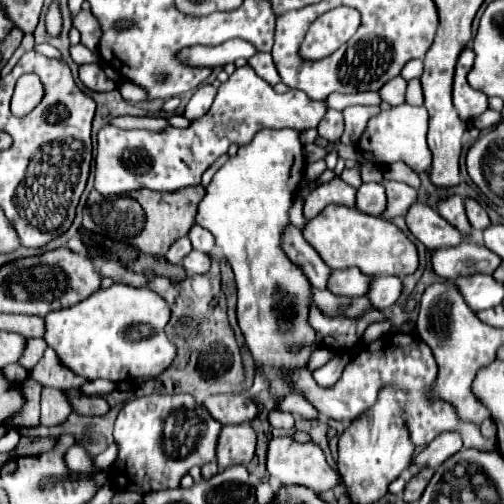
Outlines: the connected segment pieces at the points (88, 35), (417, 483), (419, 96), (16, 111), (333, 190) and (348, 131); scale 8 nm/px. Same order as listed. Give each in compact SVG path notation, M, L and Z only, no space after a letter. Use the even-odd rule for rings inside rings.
M81 11L79 15L73 17L73 27L81 31L81 43L91 51L95 51L101 37L99 21L95 21L95 17L89 11Z
M425 467L425 469L421 469L417 475L413 475L413 479L405 485L405 493L403 493L403 499L407 501L407 503L413 503L413 501L417 501L419 497L421 497L421 493L423 493L423 489L427 487L427 481L433 477L433 469L429 469L429 467Z
M419 79L409 81L409 85L407 85L407 103L411 103L411 105L423 105L423 93L421 93Z
M35 73L24 74L16 82L12 95L11 110L15 116L23 117L31 113L45 97L41 79Z
M335 177L333 181L323 183L311 191L311 195L305 201L303 213L307 219L313 219L325 209L325 205L331 205L331 203L355 207L355 193L357 193L355 187L347 185L341 177Z
M351 107L351 109L344 109L342 113L345 128L340 142L355 146L367 127L367 121L375 115L379 115L381 109L379 107Z

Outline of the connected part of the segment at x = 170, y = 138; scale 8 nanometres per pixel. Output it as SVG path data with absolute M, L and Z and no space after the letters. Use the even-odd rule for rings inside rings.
M245 65L235 69L227 83L219 85L209 113L201 119L191 121L191 125L185 129L165 127L163 131L125 131L113 125L105 125L97 137L99 151L95 159L95 189L103 195L121 195L137 189L177 191L183 187L199 185L201 175L217 157L227 153L231 143L243 147L253 139L257 131L265 127L291 127L305 131L317 127L325 113L325 101L311 101L305 93L299 93L297 89L279 95L249 65Z

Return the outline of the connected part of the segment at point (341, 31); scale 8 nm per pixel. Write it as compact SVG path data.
M333 9L321 15L311 25L299 47L299 55L309 61L323 59L337 51L345 41L349 41L357 27L359 27L357 9Z

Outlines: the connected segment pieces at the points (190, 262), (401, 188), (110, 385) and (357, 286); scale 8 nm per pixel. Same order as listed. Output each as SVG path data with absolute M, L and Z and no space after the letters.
M191 251L185 261L183 267L189 275L197 275L197 273L207 273L211 267L211 257L207 253L199 253L199 251Z
M383 179L383 185L387 189L387 213L383 213L383 219L393 219L397 215L405 215L407 209L411 207L411 203L415 203L417 199L417 191L413 187L409 187L407 183L399 183L399 181L387 181Z
M97 379L97 381L89 381L81 387L87 395L109 395L113 391L119 391L119 385L113 381L105 381L105 379Z
M357 267L341 269L331 273L329 291L335 295L347 295L347 297L361 297L369 293L369 287L373 283L373 275L361 273Z

